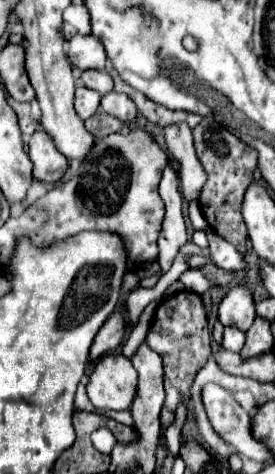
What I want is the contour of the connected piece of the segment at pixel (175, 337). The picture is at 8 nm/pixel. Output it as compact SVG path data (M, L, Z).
M180 291L180 293L174 293L172 297L162 299L154 311L146 343L162 357L162 363L164 363L166 399L162 405L160 423L162 423L162 429L168 429L176 419L178 405L188 403L188 391L192 387L196 373L206 365L208 357L212 355L210 327L208 327L208 319L206 319L200 295L192 291Z

